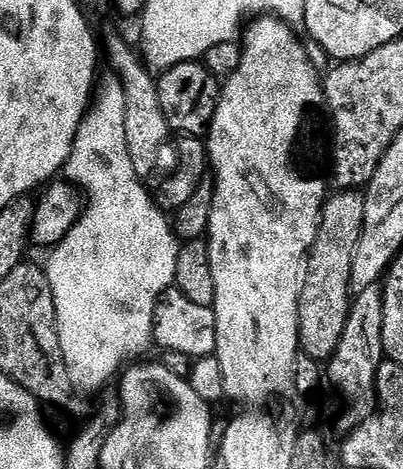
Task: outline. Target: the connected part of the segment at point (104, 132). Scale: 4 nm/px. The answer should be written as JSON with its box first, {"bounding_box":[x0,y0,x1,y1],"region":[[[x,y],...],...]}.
{"bounding_box":[45,75,180,391],"region":[[[107,75],[106,84],[97,88],[82,119],[64,168],[65,178],[82,192],[85,207],[80,221],[76,221],[68,237],[49,252],[50,267],[45,268],[52,285],[60,349],[66,360],[68,377],[71,384],[82,391],[98,390],[123,370],[122,363],[137,360],[142,357],[137,355],[152,347],[154,310],[158,298],[175,286],[180,246],[171,216],[158,206],[152,191],[146,188],[149,186],[139,179],[132,157],[128,157],[128,137],[124,137],[124,85],[117,75]]]}

